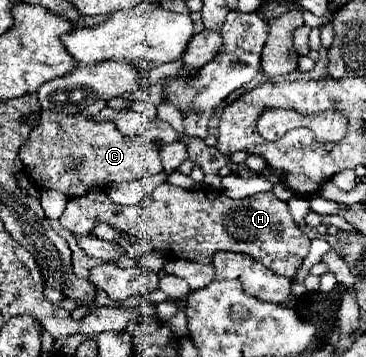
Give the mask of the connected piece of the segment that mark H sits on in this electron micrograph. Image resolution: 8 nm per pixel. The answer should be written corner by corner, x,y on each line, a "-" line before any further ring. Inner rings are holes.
163,183
153,193
149,193
141,203
137,203
133,207
117,205
105,193
95,191
95,193
83,195
83,197
69,199
67,209
61,215
59,223
73,233
85,235
85,233
93,231
93,225
97,219
109,223
115,229
121,229
121,231
135,235
137,239
145,241
151,249
163,253
167,259
189,259
189,261
197,261
197,263
211,263
211,259
217,251
235,251
235,253
251,255
255,261
263,263
273,273
279,273
285,277
295,277
297,267
307,257
309,245
311,245
311,239
293,221
287,203
277,199
271,191
257,193
257,195
245,197
245,199
231,199
223,191
217,191
217,189
207,191
205,187
199,187
199,189
187,191
187,189

